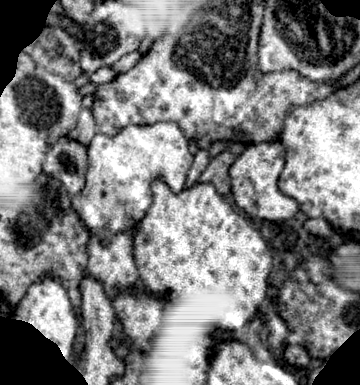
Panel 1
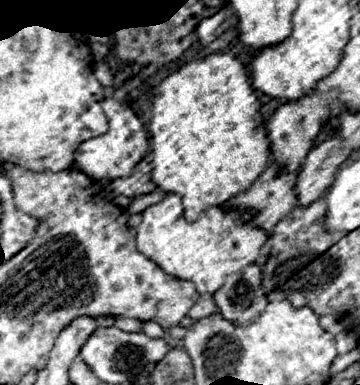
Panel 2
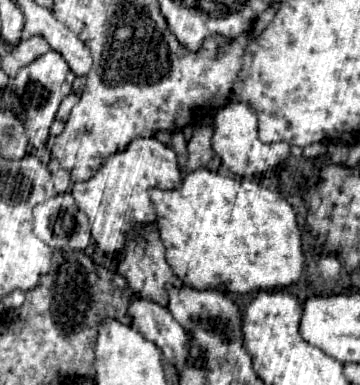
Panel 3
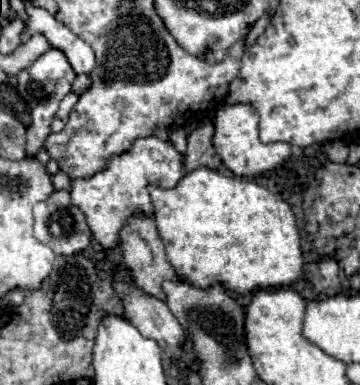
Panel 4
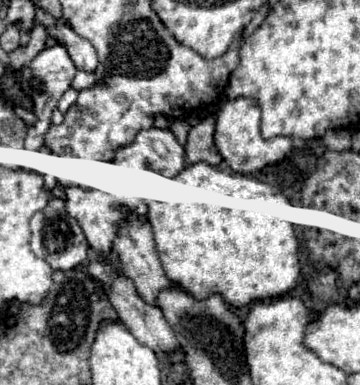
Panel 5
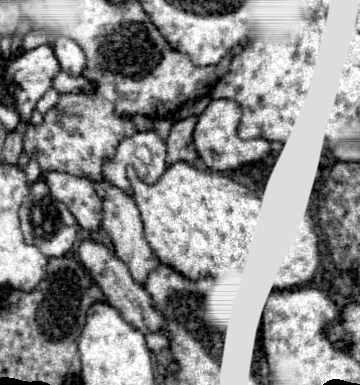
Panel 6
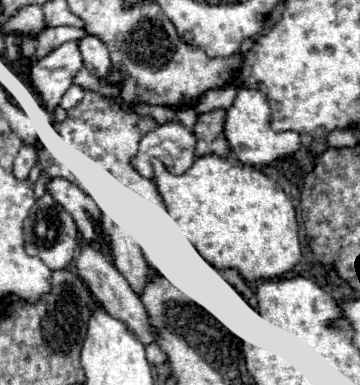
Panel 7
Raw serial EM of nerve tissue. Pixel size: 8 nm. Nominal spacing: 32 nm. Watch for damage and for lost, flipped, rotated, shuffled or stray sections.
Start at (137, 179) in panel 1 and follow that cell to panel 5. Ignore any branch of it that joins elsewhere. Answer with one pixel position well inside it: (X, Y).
(97, 212)

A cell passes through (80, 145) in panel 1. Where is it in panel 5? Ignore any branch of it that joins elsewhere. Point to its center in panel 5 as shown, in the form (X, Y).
(56, 238)

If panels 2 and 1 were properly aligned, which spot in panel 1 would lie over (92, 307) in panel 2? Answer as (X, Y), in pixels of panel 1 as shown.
(165, 49)

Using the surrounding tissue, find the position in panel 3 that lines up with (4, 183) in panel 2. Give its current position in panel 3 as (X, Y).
(237, 26)

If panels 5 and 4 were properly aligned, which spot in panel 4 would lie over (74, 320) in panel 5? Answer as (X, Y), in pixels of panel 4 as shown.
(76, 308)

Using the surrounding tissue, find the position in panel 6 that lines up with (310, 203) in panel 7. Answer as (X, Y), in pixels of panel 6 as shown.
(325, 213)

